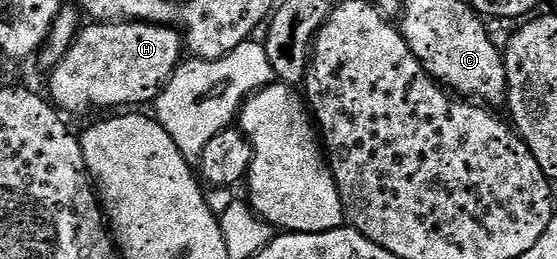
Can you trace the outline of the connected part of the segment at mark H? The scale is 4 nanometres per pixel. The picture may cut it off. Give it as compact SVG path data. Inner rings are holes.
M95 21L90 25L84 26L76 35L73 45L65 53L65 57L61 57L61 61L56 67L50 68L49 75L51 75L51 95L49 99L52 104L60 112L68 113L67 111L79 111L82 107L119 107L115 109L135 109L138 103L150 104L152 101L159 98L159 92L171 79L171 74L175 72L176 67L179 66L181 60L185 55L185 44L180 32L176 31L174 27L163 27L160 23L147 23L140 21Z

